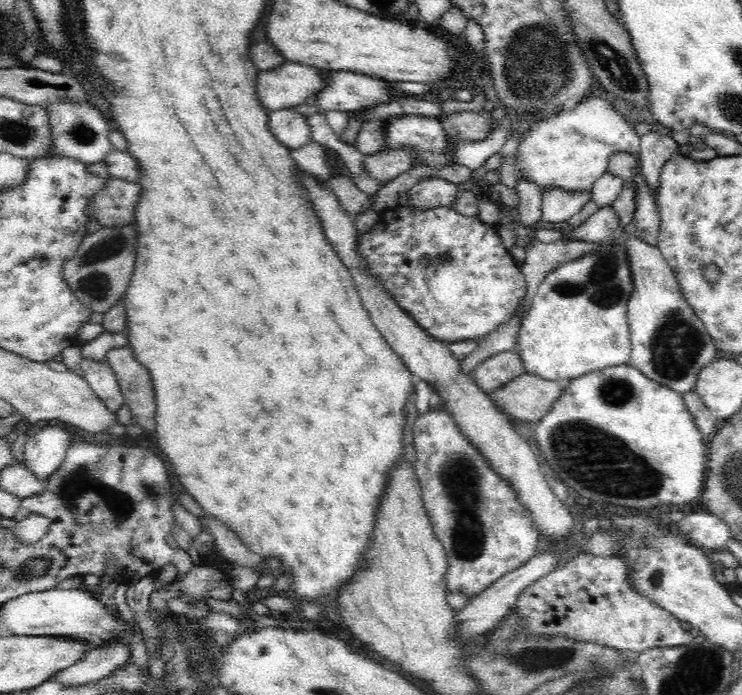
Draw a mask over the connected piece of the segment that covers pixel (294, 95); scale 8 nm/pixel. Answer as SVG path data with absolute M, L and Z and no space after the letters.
M290 61L270 70L259 71L258 102L268 111L300 106L327 86L323 72L318 67Z

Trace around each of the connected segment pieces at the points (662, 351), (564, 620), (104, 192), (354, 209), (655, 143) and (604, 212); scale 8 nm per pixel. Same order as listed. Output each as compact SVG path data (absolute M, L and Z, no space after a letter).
M625 234L622 243L633 284L627 310L631 338L631 355L627 364L680 394L695 390L700 369L716 359L718 350L714 341L705 324L686 302L675 272L660 249L636 235Z
M578 554L566 566L558 568L527 586L518 596L513 611L520 615L520 639L544 638L564 635L574 641L598 643L620 651L641 653L649 648L664 648L690 644L695 632L682 628L680 620L651 602L629 584L629 569L626 559L612 556Z
M111 177L105 182L103 189L89 200L87 212L104 228L130 225L134 223L135 206L140 197L141 186L137 182Z
M345 175L331 177L329 188L337 196L344 210L351 216L360 214L372 207L371 198L356 187L352 177Z
M652 131L640 137L641 174L646 179L652 195L657 198L659 176L663 164L677 152L679 144L667 131Z
M599 207L590 215L586 222L578 228L566 228L561 226L563 238L573 238L584 242L603 243L612 236L612 232L619 227L620 218L610 207Z

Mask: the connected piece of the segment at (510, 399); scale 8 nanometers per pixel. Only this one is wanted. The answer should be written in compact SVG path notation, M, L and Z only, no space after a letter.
M524 373L488 395L504 413L527 426L540 422L548 414L566 383L567 381L544 380L535 374Z

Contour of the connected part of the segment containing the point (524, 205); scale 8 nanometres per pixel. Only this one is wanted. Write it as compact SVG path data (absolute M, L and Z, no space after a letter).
M519 178L516 186L519 196L519 204L517 207L518 216L520 216L519 224L528 230L534 231L536 227L541 225L542 216L542 190L540 186Z

